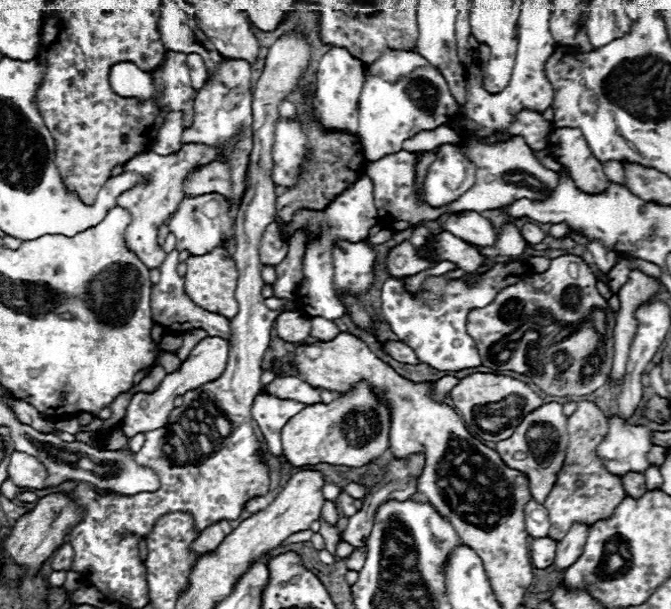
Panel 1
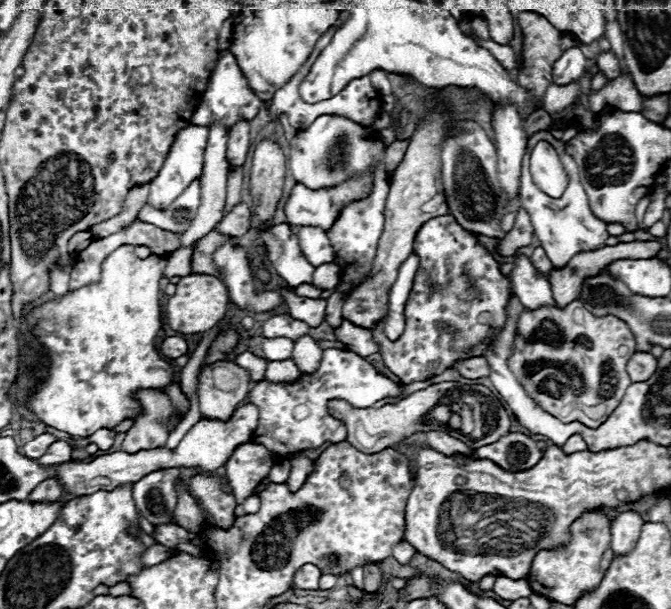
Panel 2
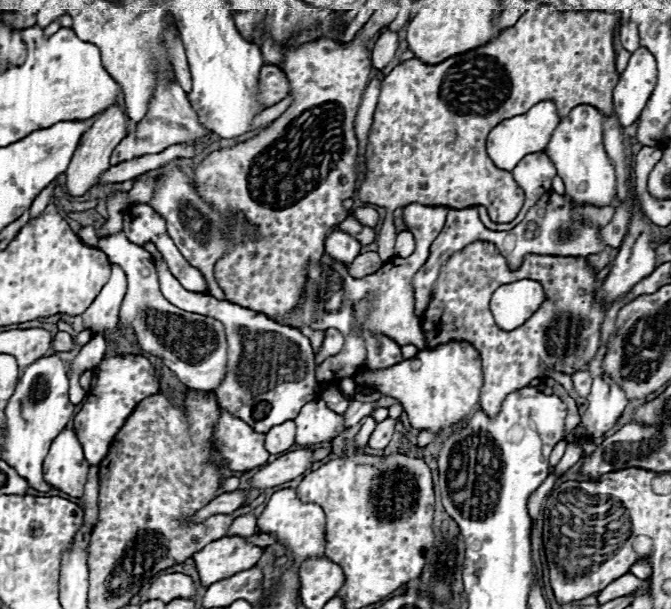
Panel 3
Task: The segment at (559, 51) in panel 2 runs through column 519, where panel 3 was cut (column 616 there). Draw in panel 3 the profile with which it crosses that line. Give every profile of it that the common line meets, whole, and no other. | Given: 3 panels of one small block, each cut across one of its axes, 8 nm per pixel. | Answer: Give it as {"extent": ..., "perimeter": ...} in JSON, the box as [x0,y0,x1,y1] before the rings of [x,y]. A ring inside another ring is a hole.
{"extent":[360,6,618,224],"perimeter":[[[532,6],[512,28],[506,28],[496,40],[492,40],[486,46],[480,46],[476,50],[452,56],[440,64],[422,64],[420,60],[412,58],[406,60],[402,64],[398,64],[380,84],[380,98],[376,104],[376,112],[374,112],[374,122],[370,128],[370,138],[368,138],[368,150],[366,150],[366,178],[360,186],[360,200],[362,202],[370,202],[376,206],[386,208],[388,212],[394,212],[396,208],[402,208],[406,204],[412,202],[420,202],[426,206],[446,206],[446,208],[470,208],[470,206],[486,206],[488,214],[494,222],[504,224],[516,218],[516,214],[520,212],[522,204],[524,204],[524,192],[522,188],[514,182],[512,174],[506,170],[500,170],[494,166],[494,162],[488,158],[486,154],[486,136],[488,132],[498,126],[502,120],[518,116],[518,114],[526,114],[534,104],[542,102],[542,100],[552,100],[558,108],[560,116],[566,116],[572,108],[580,106],[580,104],[590,104],[594,108],[598,108],[604,114],[612,112],[612,90],[618,84],[618,74],[616,74],[616,54],[612,48],[612,36],[614,36],[614,28],[618,26],[618,14],[612,12],[574,12],[574,10],[566,10],[566,8],[552,8],[552,6]]]}

